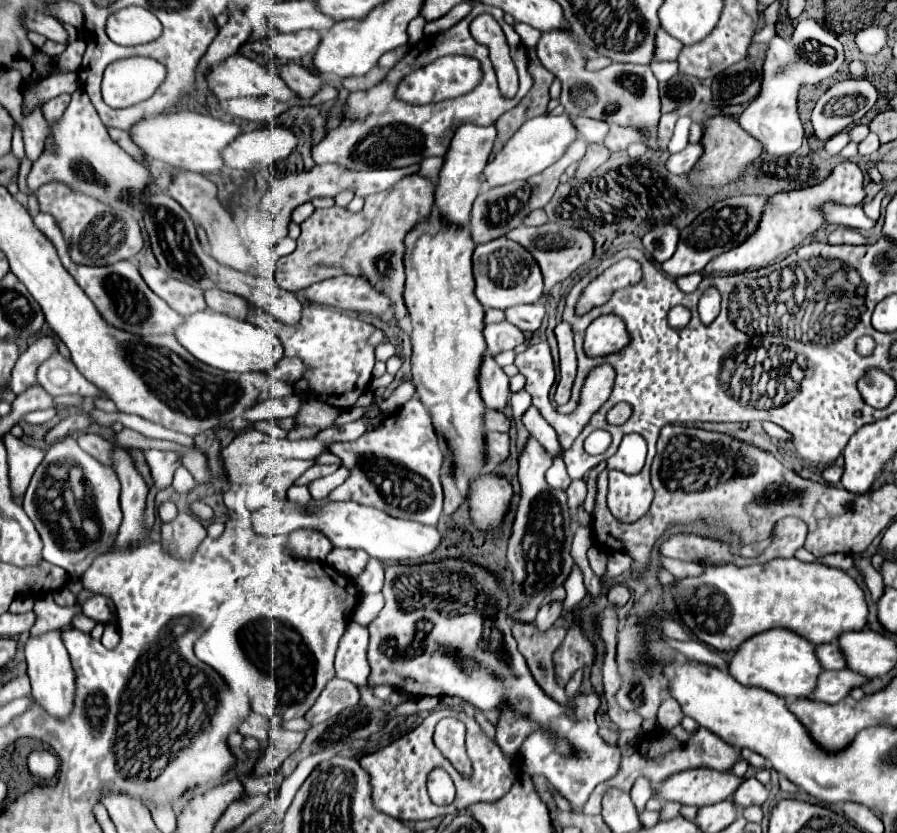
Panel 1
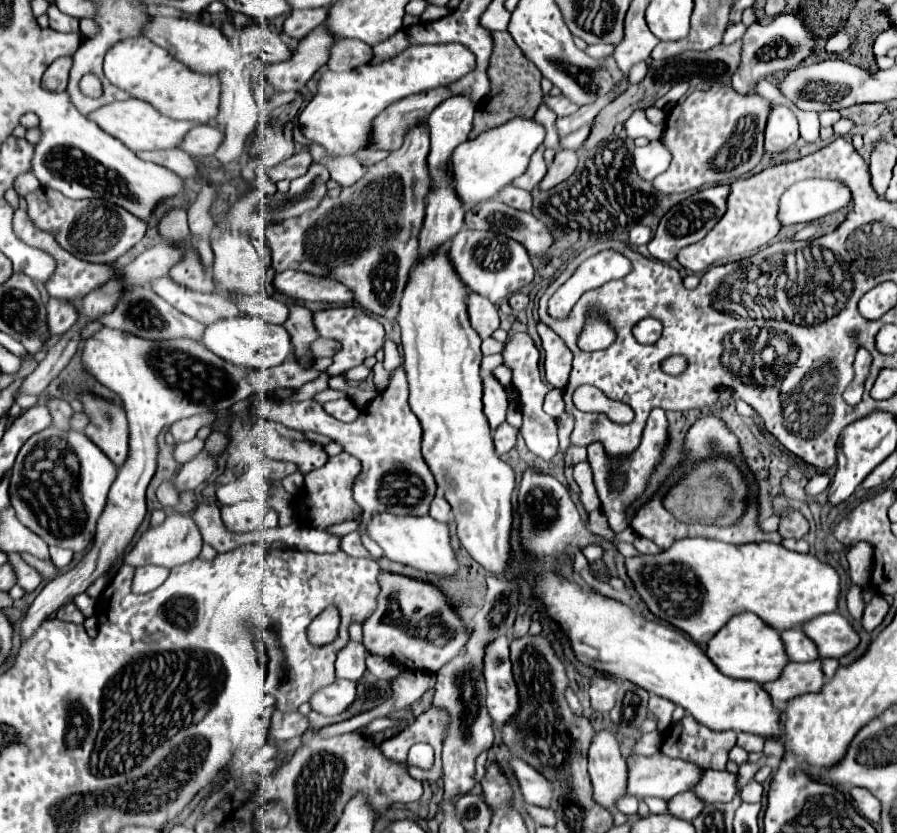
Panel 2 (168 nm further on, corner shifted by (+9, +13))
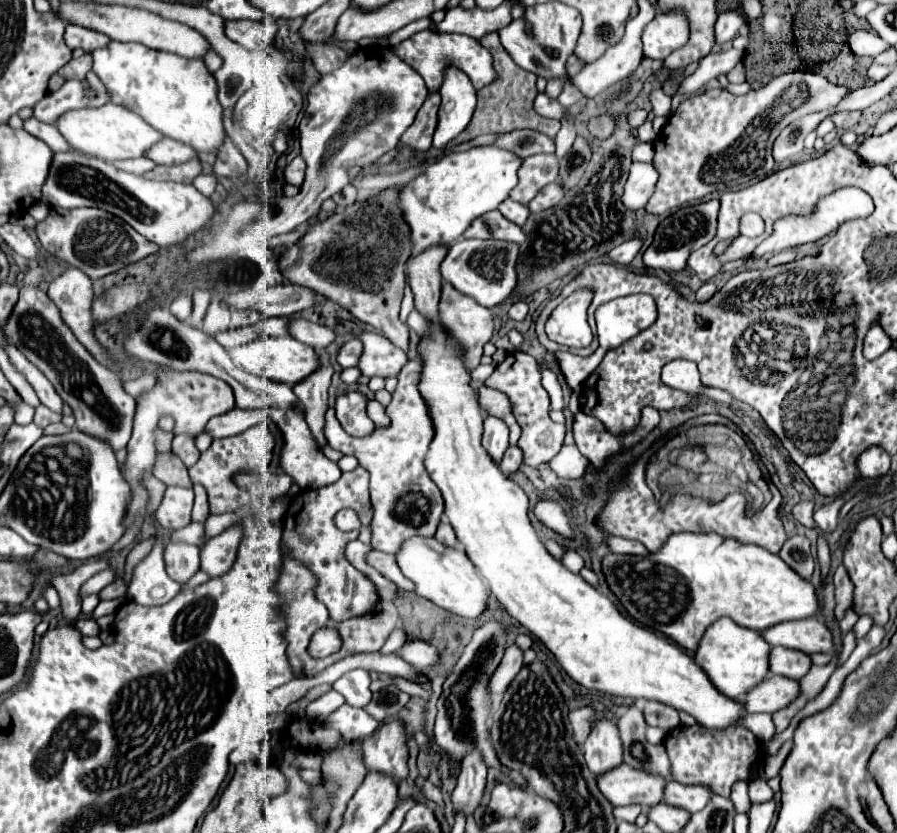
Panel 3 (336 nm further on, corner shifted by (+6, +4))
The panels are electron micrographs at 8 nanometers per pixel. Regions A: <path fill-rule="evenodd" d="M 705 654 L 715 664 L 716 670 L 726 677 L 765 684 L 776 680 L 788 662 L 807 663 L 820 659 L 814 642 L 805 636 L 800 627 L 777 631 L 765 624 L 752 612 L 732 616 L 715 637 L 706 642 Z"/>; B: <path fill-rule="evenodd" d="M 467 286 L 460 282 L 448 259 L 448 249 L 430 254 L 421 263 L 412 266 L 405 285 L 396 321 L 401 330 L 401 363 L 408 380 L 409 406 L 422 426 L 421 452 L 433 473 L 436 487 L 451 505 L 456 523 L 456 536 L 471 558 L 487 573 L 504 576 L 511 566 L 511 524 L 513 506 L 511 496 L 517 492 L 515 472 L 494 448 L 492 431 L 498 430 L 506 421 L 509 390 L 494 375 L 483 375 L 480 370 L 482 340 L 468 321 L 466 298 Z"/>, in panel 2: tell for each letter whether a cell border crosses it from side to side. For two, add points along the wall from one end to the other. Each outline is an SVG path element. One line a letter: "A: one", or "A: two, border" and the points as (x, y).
A: two, border (780, 631), (779, 636), (784, 653), (789, 661)
B: two, border (483, 375), (481, 377), (481, 407), (491, 431)

